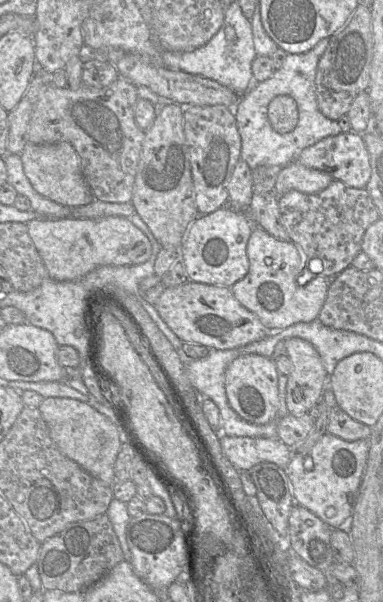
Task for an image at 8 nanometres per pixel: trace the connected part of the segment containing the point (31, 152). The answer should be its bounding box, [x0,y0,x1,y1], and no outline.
[20,142,94,208]

